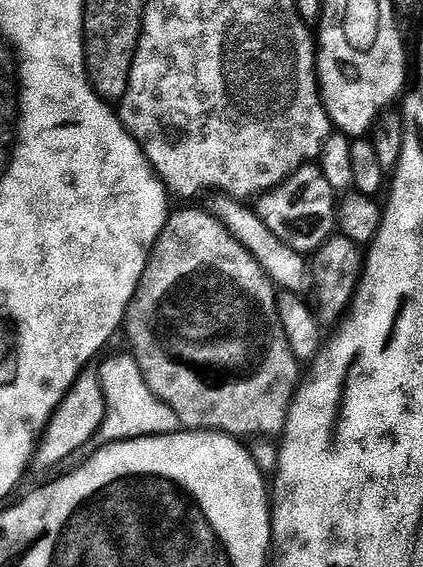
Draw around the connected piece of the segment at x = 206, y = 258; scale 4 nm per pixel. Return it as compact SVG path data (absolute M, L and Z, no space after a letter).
M182 210L178 214L173 213L168 219L168 223L160 228L160 235L158 240L154 243L150 253L147 255L144 263L144 271L142 272L142 280L136 283L136 296L131 299L128 303L128 313L123 319L122 326L126 331L128 329L128 342L132 345L130 348L130 354L136 358L138 365L141 368L142 376L145 378L146 384L152 389L154 396L160 402L163 402L165 406L173 409L178 416L181 427L187 428L188 430L206 430L209 432L215 432L218 434L228 434L231 438L237 440L249 440L248 438L276 438L279 439L281 435L285 433L288 428L288 415L292 413L293 403L298 397L298 391L302 386L302 377L300 378L300 369L302 369L302 363L296 358L294 352L288 354L291 350L291 344L284 346L284 339L287 338L287 332L284 331L283 324L279 318L279 308L277 306L278 290L274 285L272 279L270 279L263 267L259 265L256 258L252 255L251 251L247 249L239 241L235 233L227 230L222 223L216 218L211 218L204 210Z

